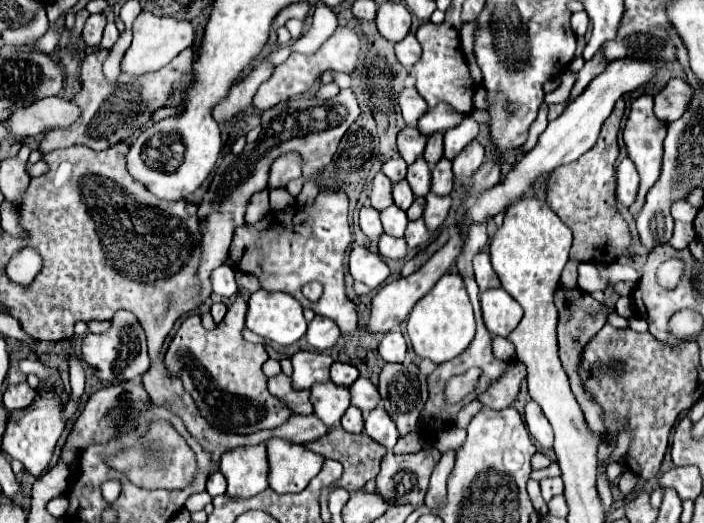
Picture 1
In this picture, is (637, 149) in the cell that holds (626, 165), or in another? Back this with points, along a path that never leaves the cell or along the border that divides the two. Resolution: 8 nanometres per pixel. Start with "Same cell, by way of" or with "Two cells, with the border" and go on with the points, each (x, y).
Two cells, with the border (628, 157), (634, 162), (634, 165), (638, 170), (640, 178), (636, 202), (629, 208)

